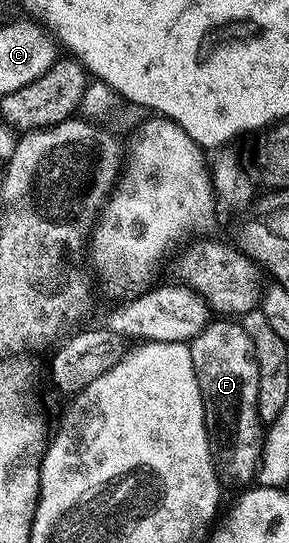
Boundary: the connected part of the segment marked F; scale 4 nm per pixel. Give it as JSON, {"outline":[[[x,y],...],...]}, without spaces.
{"outline":[[[227,318],[217,320],[190,341],[193,370],[203,399],[205,426],[215,470],[226,483],[228,480],[231,484],[247,486],[256,479],[263,459],[265,425],[259,417],[257,404],[259,371],[253,342],[249,334],[245,334],[242,323],[230,324]]]}

